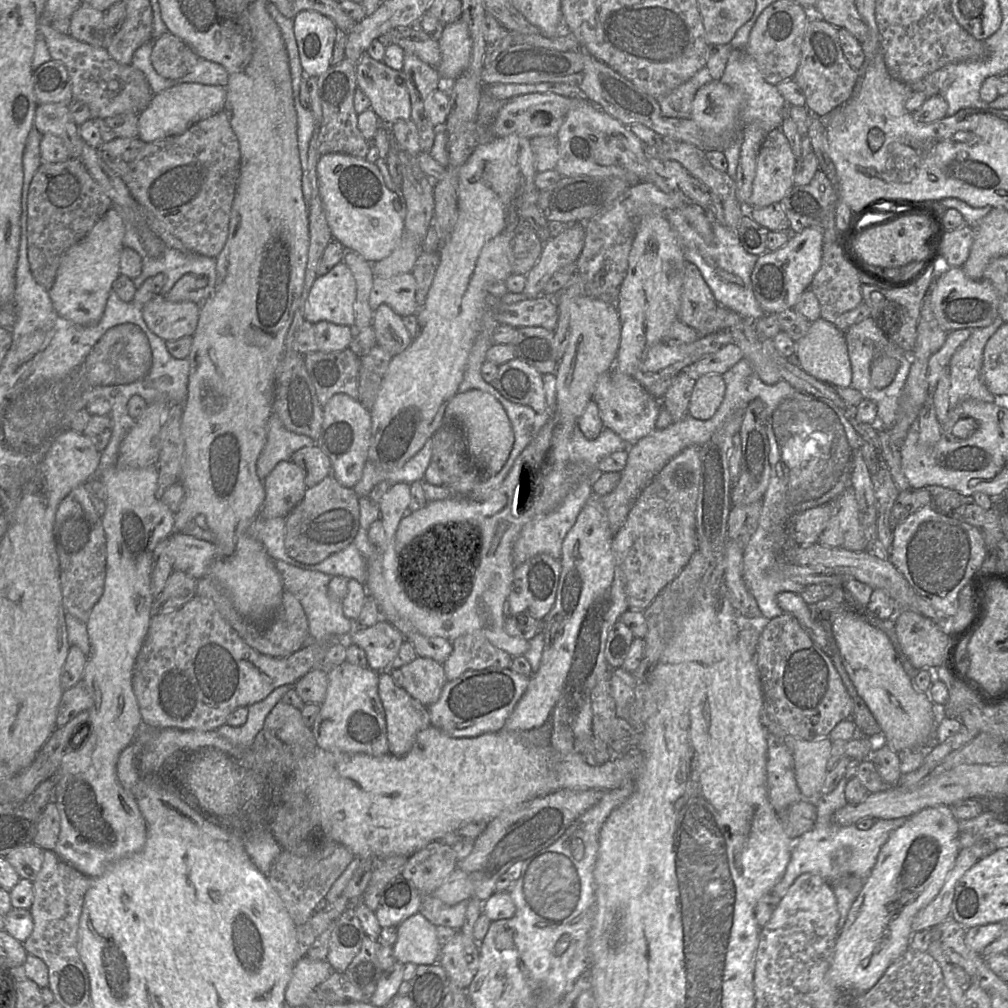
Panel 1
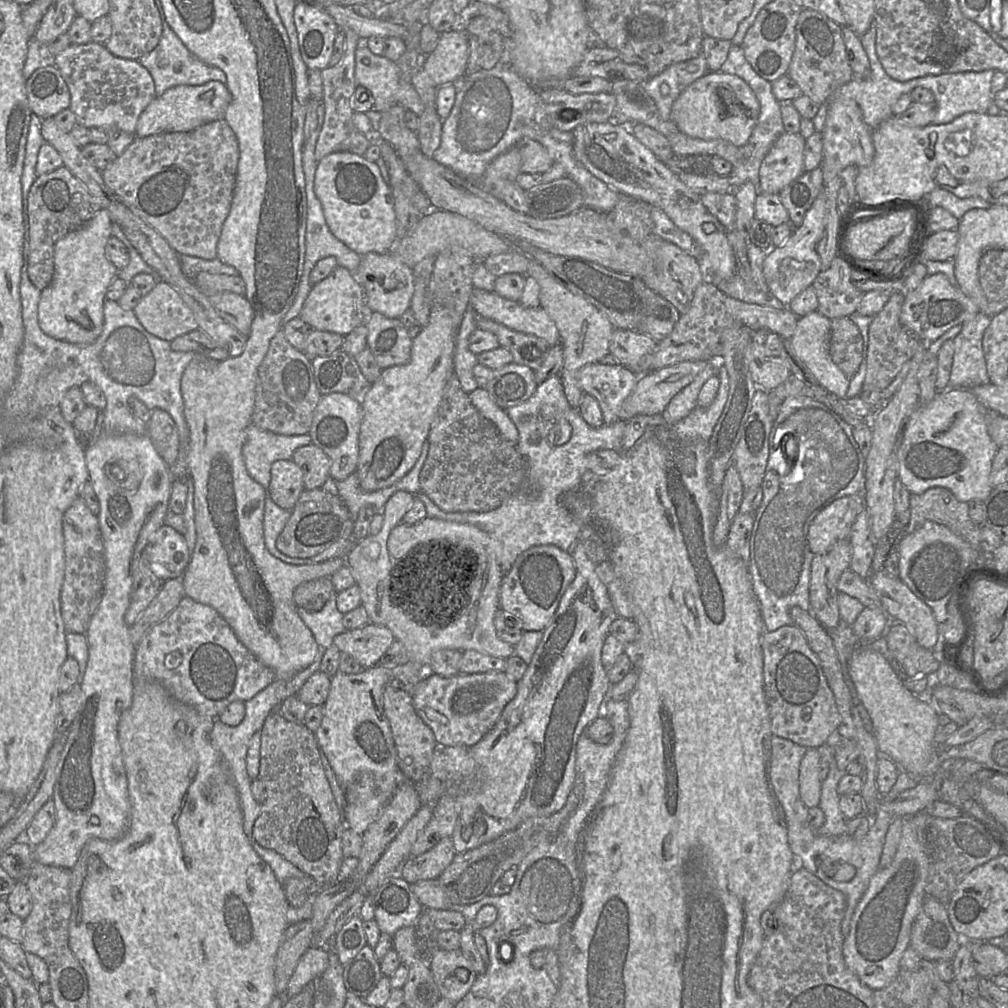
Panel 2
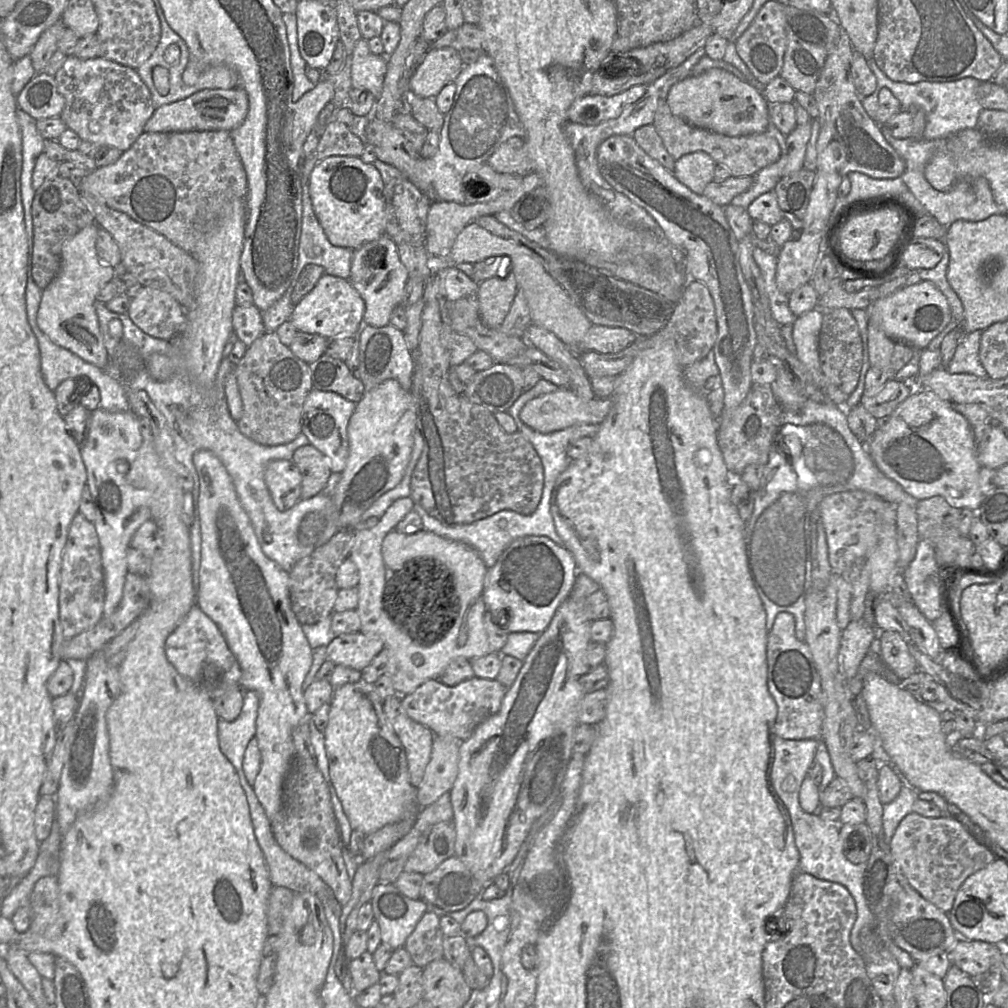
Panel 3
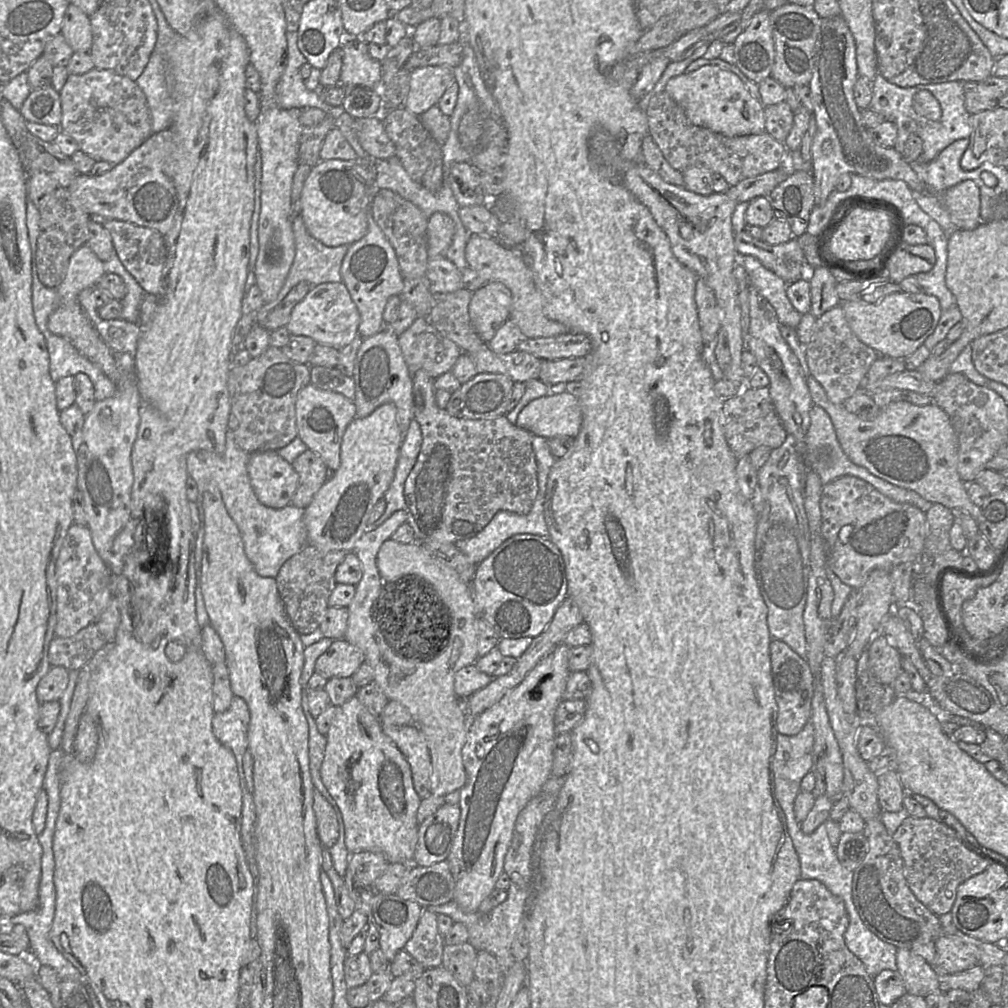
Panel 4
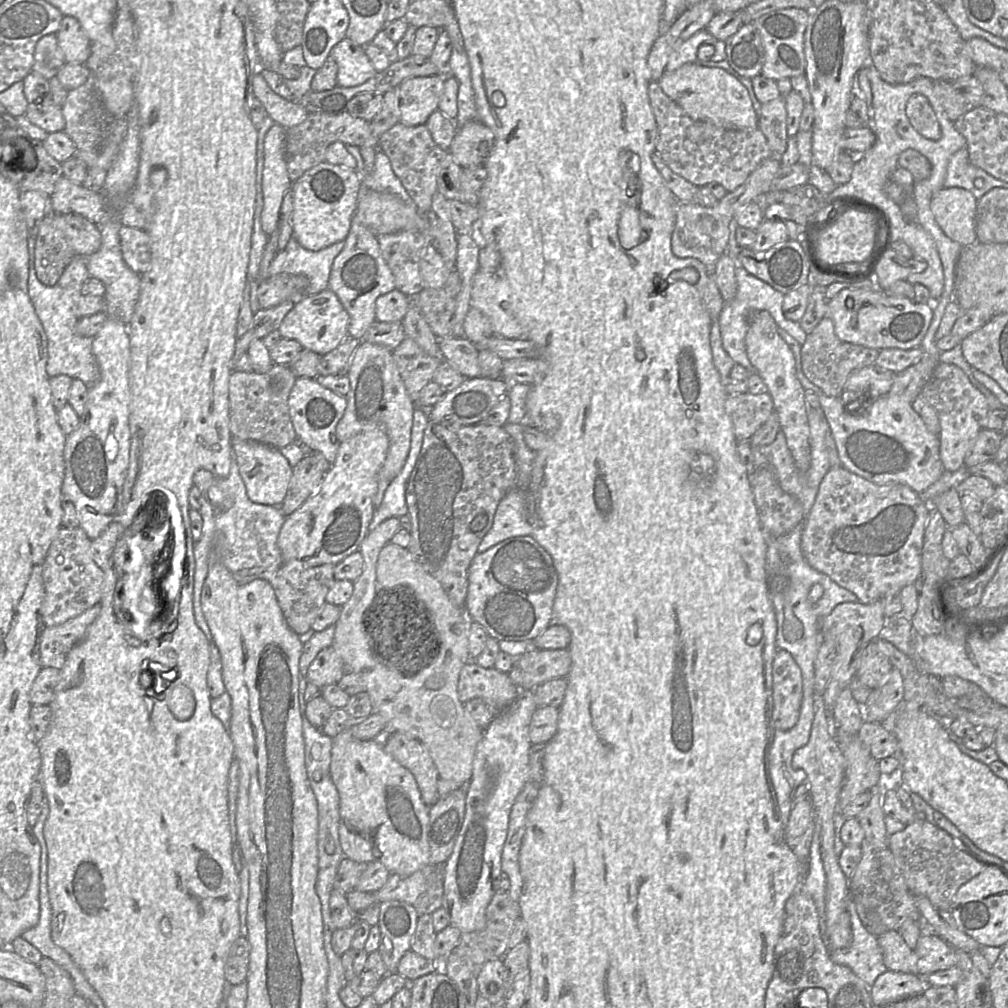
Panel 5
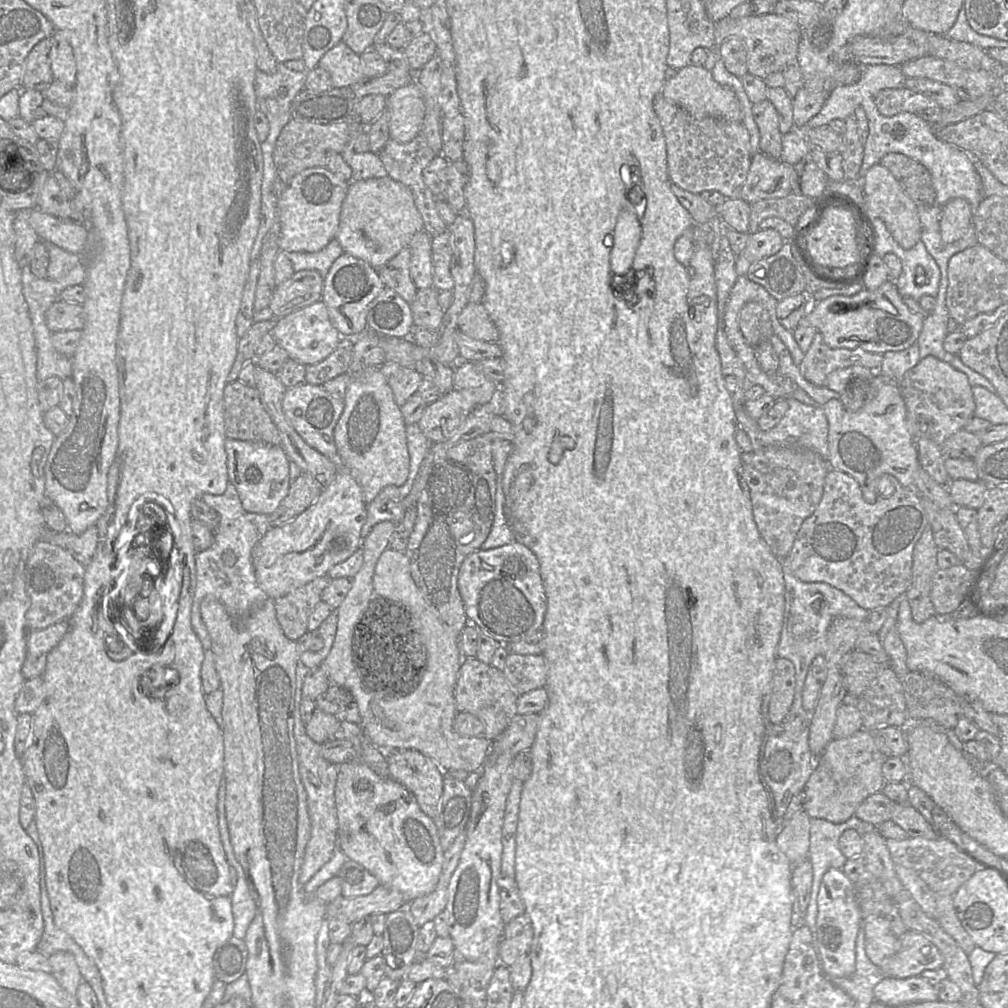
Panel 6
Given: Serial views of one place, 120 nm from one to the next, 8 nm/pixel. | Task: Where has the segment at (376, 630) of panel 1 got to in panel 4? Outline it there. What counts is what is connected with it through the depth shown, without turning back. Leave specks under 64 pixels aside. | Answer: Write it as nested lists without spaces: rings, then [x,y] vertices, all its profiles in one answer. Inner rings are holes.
[[[344,638],[333,640],[330,647],[316,660],[314,672],[325,679],[347,678],[365,661],[363,653]]]

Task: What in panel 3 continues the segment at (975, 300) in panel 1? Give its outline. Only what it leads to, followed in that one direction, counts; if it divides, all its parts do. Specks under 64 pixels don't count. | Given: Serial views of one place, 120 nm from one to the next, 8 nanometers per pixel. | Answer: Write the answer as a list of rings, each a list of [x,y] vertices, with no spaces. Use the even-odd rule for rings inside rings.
[[[920,281],[909,285],[890,296],[878,298],[866,309],[869,320],[878,325],[889,337],[907,343],[916,350],[927,348],[931,340],[936,337],[952,320],[951,310],[944,294],[930,281]]]

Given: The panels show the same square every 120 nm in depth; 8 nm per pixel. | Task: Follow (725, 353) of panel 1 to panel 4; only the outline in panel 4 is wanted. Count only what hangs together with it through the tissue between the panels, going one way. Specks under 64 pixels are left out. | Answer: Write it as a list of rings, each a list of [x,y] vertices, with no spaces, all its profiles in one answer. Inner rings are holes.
[[[559,388],[532,400],[519,413],[516,425],[534,435],[550,439],[558,436],[575,437],[582,423],[582,412],[577,398]]]

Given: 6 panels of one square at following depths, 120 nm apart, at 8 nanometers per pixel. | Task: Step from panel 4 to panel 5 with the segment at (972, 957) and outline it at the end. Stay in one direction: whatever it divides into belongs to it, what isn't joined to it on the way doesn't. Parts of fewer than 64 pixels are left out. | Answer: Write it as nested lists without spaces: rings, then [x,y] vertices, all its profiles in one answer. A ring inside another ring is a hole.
[[[920,924],[920,928],[921,936],[914,949],[917,956],[916,975],[928,976],[934,972],[956,966],[955,949],[938,934],[928,930],[927,924]]]

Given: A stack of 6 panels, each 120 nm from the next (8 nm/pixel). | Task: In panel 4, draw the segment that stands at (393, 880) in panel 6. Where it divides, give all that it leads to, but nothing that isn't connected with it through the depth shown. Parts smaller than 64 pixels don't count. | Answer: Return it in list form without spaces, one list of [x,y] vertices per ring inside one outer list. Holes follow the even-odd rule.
[[[354,695],[343,705],[337,707],[337,711],[332,720],[331,726],[326,734],[326,747],[323,763],[320,768],[321,780],[337,803],[343,817],[345,827],[345,845],[350,854],[359,852],[373,852],[382,854],[389,863],[405,863],[412,864],[414,853],[418,841],[417,810],[419,808],[421,798],[417,794],[413,786],[412,773],[410,765],[404,755],[393,743],[393,741],[384,733],[379,716],[374,716]]]

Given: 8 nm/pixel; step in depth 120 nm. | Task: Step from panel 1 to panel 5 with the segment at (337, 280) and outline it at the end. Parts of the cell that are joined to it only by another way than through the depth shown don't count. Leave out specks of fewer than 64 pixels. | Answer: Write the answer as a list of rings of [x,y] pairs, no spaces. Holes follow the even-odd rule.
[[[325,289],[313,295],[297,298],[296,304],[282,321],[278,331],[283,339],[298,341],[303,349],[311,350],[320,356],[335,350],[348,336],[349,315],[336,294]]]

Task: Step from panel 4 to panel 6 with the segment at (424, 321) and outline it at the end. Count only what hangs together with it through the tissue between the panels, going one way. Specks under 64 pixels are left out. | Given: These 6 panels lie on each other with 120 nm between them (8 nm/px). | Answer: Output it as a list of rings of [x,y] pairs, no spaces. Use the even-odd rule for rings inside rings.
[[[386,361],[380,371],[392,390],[395,403],[401,407],[417,392],[424,379],[423,375],[413,368],[403,367],[395,362]]]

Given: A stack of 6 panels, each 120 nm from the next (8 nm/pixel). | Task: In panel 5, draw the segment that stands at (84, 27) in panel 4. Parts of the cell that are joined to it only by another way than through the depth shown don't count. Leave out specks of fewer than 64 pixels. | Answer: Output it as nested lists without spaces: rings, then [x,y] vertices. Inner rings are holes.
[[[63,16],[56,35],[66,63],[86,63],[91,54],[91,41],[75,17]]]

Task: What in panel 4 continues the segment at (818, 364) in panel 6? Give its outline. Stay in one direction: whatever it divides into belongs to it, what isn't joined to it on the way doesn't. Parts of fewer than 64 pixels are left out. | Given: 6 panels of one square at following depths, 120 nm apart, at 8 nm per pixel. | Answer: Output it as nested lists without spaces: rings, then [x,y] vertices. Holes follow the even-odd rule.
[[[840,303],[816,319],[811,339],[805,345],[809,373],[823,387],[828,399],[837,405],[845,401],[863,386],[870,366],[878,353],[863,343],[851,330]]]

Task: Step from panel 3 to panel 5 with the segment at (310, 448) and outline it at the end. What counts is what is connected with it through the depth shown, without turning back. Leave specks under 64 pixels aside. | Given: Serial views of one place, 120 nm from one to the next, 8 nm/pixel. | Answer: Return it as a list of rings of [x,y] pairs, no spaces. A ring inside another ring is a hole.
[[[308,452],[293,467],[293,476],[282,504],[281,512],[288,517],[312,496],[322,484],[330,464],[319,452]]]

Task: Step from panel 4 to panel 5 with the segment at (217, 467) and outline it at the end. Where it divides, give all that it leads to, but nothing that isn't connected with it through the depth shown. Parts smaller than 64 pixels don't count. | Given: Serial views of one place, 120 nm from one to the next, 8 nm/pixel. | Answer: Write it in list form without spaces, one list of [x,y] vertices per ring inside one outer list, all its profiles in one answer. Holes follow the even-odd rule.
[[[234,452],[230,472],[225,478],[219,478],[208,470],[199,469],[193,476],[193,482],[201,493],[199,512],[203,518],[201,537],[194,544],[193,609],[197,626],[207,640],[213,643],[212,634],[201,607],[201,592],[208,574],[208,558],[211,549],[213,548],[217,553],[238,583],[247,584],[255,579],[264,579],[271,584],[283,564],[277,539],[286,516],[281,512],[280,507],[254,503],[249,499]]]

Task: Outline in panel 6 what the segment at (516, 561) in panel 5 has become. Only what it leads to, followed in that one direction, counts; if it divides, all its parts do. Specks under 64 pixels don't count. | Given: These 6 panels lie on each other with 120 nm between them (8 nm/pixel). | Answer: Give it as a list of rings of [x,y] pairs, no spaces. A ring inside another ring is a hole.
[[[521,543],[479,549],[468,555],[460,567],[458,590],[469,624],[500,645],[520,641],[542,630],[547,597],[540,566],[535,554]]]

